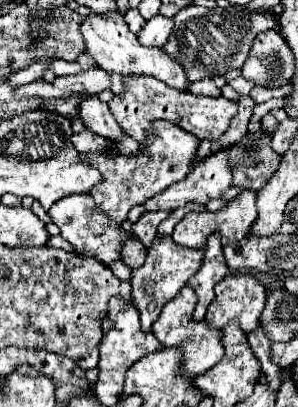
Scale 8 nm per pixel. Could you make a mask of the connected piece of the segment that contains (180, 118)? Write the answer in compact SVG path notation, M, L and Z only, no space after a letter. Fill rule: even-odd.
M133 76L127 80L123 96L113 96L109 110L115 116L117 124L137 142L145 142L151 134L151 124L155 120L169 120L175 126L195 134L199 140L217 140L229 128L231 118L237 114L237 100L227 98L205 98L193 96L185 90L175 90L165 82L159 82L151 76Z

